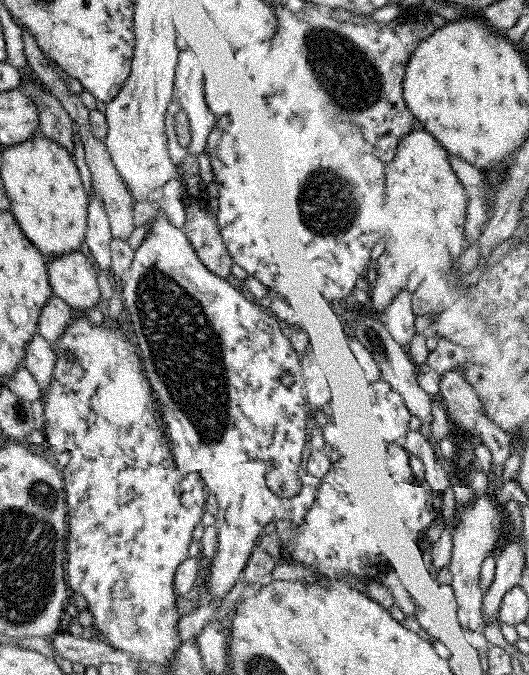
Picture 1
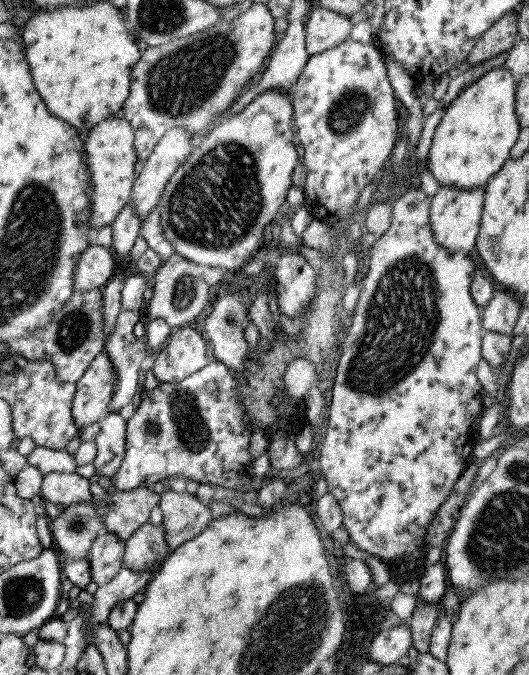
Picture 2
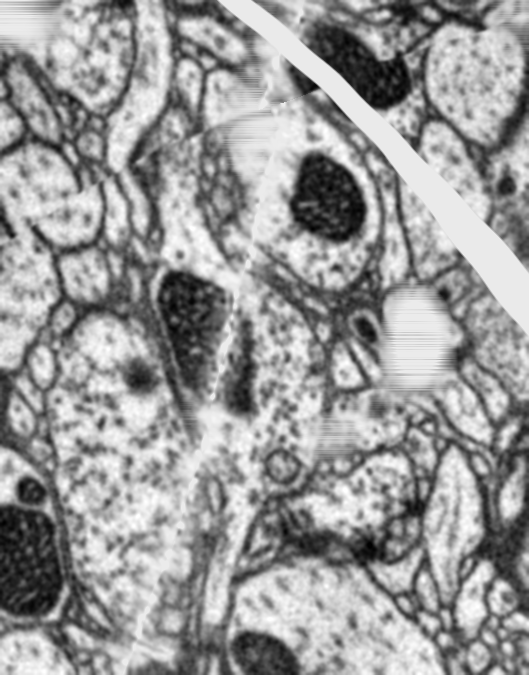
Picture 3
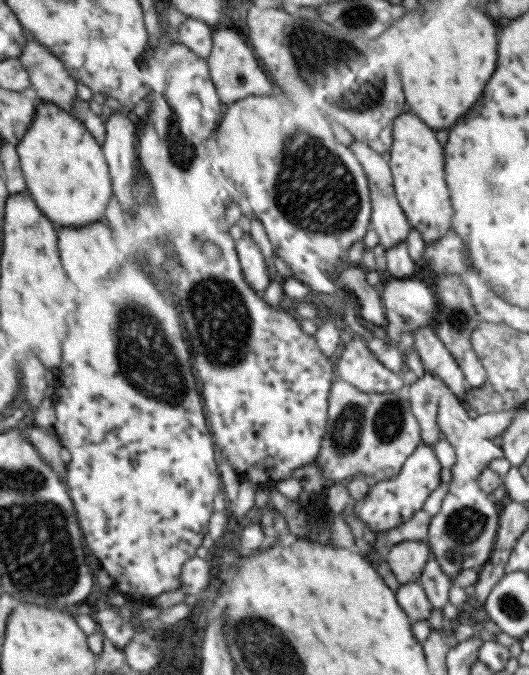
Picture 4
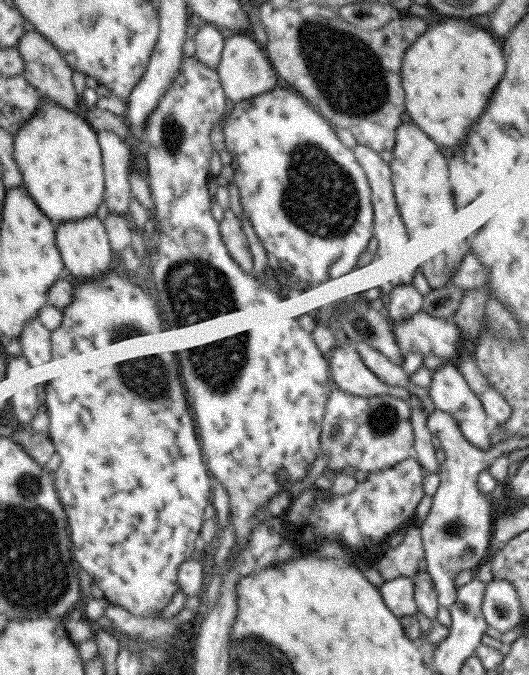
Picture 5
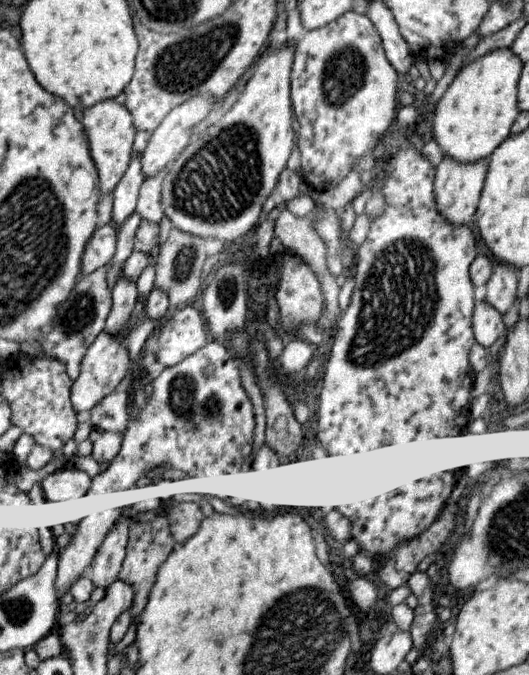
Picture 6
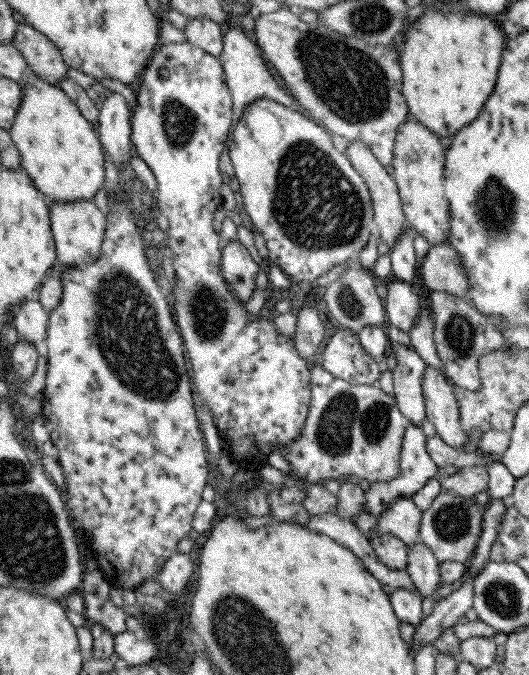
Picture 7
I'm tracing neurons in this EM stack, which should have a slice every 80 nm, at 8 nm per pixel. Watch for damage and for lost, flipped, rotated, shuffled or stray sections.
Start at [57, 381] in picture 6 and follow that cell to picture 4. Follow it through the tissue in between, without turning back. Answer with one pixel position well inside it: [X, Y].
[518, 365]

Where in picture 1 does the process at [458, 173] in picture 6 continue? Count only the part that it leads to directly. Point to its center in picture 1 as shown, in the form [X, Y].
[75, 279]

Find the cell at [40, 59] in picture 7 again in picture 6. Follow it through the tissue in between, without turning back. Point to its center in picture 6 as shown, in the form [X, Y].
[503, 10]

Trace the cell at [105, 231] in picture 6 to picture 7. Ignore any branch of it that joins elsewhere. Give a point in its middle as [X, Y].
[441, 270]

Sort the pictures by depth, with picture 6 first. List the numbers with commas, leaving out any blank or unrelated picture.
6, 2, 7, 4, 5, 3, 1

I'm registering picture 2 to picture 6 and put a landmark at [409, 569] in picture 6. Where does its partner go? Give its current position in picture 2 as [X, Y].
[407, 556]

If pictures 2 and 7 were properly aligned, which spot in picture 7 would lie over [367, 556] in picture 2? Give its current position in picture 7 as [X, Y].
[161, 556]

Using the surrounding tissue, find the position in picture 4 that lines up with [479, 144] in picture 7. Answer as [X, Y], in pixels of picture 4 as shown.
[475, 131]

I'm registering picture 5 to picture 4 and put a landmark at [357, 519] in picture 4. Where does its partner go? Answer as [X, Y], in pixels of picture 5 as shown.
[349, 523]

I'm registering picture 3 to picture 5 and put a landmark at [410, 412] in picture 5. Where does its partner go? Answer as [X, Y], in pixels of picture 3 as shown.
[404, 401]

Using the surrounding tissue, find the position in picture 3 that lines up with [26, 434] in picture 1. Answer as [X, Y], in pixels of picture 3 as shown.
[36, 442]

